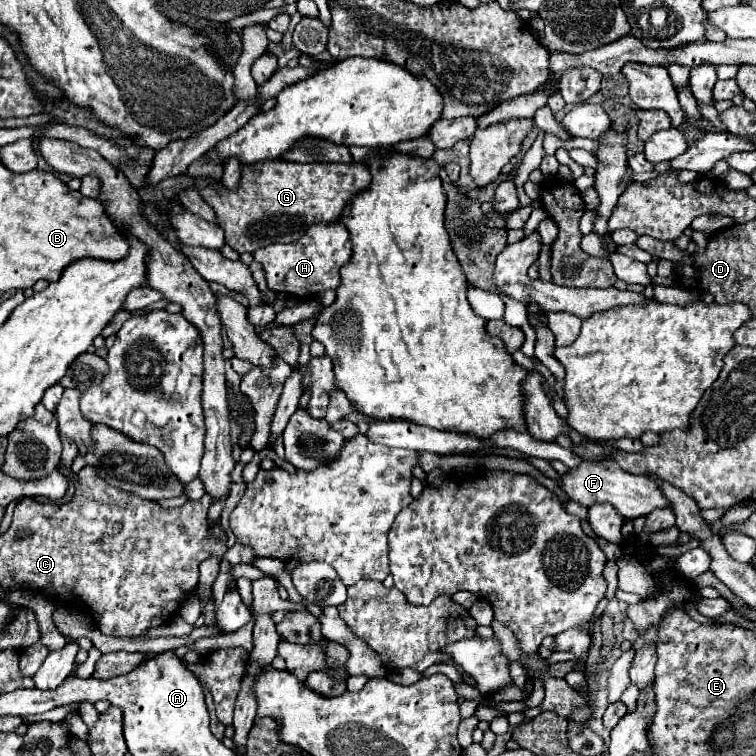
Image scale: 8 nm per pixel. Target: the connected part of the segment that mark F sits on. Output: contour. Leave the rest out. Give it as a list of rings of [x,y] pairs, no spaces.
[[[601,460],[601,462],[581,462],[579,468],[573,468],[567,476],[563,476],[561,488],[565,494],[579,502],[581,506],[589,508],[593,504],[611,504],[623,518],[635,520],[639,516],[647,516],[655,508],[671,506],[671,502],[661,494],[661,488],[647,476],[633,476],[629,472],[623,472],[617,462]]]

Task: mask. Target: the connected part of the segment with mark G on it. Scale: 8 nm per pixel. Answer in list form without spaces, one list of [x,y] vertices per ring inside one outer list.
[[[277,158],[259,162],[253,168],[243,166],[237,190],[227,190],[223,184],[209,182],[203,184],[199,194],[215,210],[215,220],[225,232],[225,242],[237,254],[253,254],[261,246],[275,242],[295,242],[313,224],[339,220],[351,196],[369,184],[369,168],[359,162],[297,164]]]

